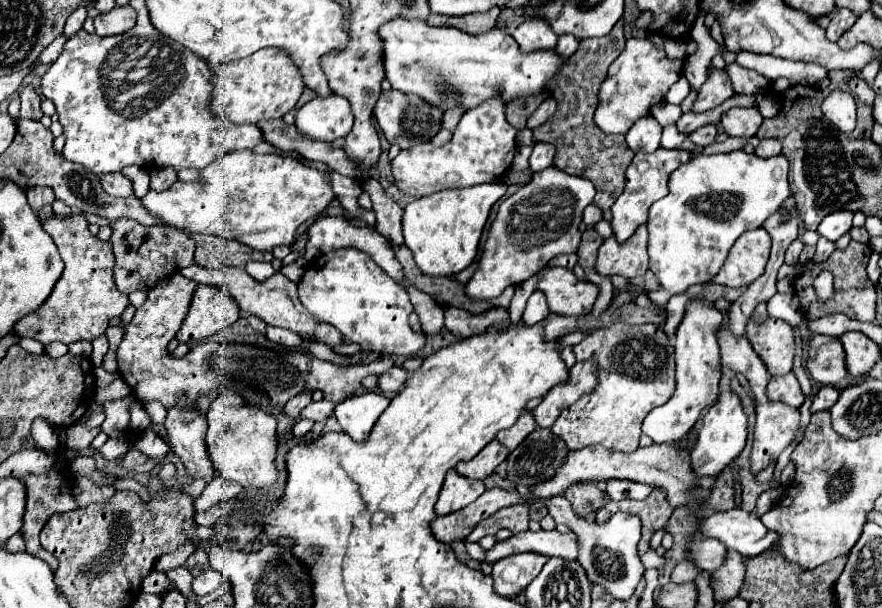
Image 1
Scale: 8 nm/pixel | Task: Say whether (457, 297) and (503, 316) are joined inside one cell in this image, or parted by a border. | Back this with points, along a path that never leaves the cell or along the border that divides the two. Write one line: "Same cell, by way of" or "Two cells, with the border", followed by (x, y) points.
Two cells, with the border (444, 306), (458, 307), (459, 309), (466, 309), (467, 311), (476, 314), (482, 313), (483, 311), (489, 310), (493, 307), (508, 308)

